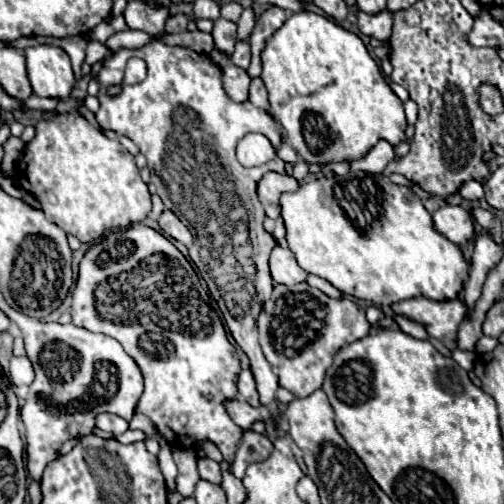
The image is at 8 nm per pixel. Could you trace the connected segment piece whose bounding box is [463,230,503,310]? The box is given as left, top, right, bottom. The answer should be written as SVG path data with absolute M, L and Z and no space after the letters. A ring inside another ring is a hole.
M489 230L477 234L475 252L471 258L469 282L463 288L463 300L469 306L469 310L473 308L475 300L481 296L481 288L483 288L487 272L495 268L495 264L499 264L501 258L503 258L503 244L497 244L493 236L489 234Z

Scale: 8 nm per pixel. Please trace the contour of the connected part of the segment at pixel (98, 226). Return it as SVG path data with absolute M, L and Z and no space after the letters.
M51 114L43 118L35 130L35 138L27 144L25 154L13 172L13 182L41 202L49 222L73 234L79 242L93 242L111 228L127 228L145 220L151 210L151 194L139 176L135 158L119 142L109 140L79 114Z

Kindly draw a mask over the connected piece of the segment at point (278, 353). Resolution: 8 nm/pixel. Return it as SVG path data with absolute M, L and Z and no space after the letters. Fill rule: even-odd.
M307 282L291 288L277 284L273 296L263 304L259 314L259 340L265 358L279 374L279 384L299 396L309 396L321 388L325 370L331 366L335 352L369 334L365 308L343 296L339 300L325 296Z

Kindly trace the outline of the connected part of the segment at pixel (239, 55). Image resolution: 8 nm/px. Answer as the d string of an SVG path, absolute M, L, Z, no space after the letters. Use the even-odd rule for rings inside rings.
M243 40L243 42L237 42L235 44L235 52L231 54L231 62L239 68L249 68L249 62L251 62L251 50L249 50L249 42Z

